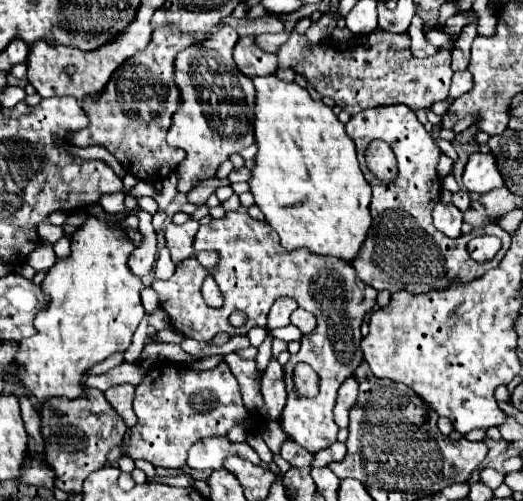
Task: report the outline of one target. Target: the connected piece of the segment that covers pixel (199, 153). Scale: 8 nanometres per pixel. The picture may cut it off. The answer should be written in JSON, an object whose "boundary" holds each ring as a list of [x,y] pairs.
{"boundary":[[[222,26],[214,36],[208,36],[202,44],[182,50],[176,58],[174,74],[182,92],[182,104],[172,118],[166,142],[186,152],[186,158],[176,168],[176,190],[182,194],[188,194],[198,182],[216,176],[222,162],[254,144],[252,108],[256,104],[256,90],[252,88],[252,80],[244,76],[232,60],[236,42],[236,30],[232,26]]]}

